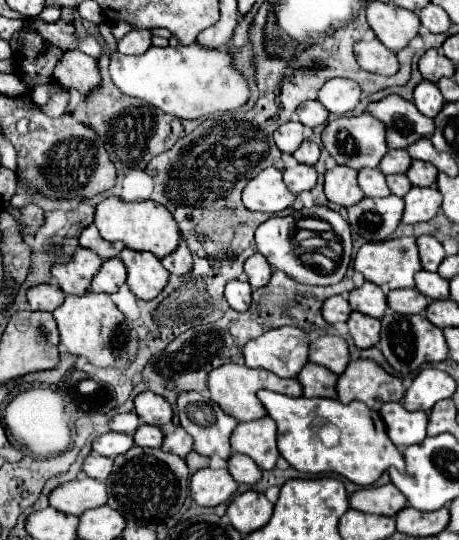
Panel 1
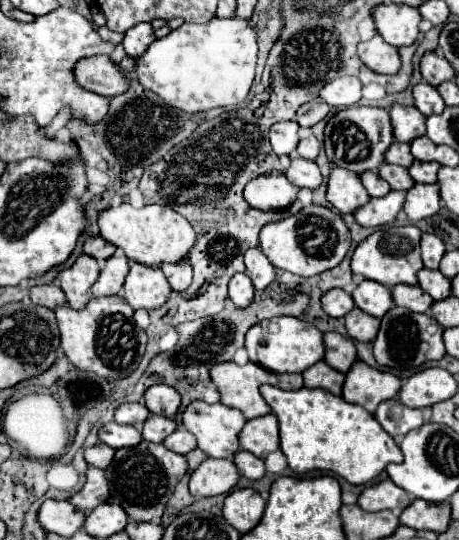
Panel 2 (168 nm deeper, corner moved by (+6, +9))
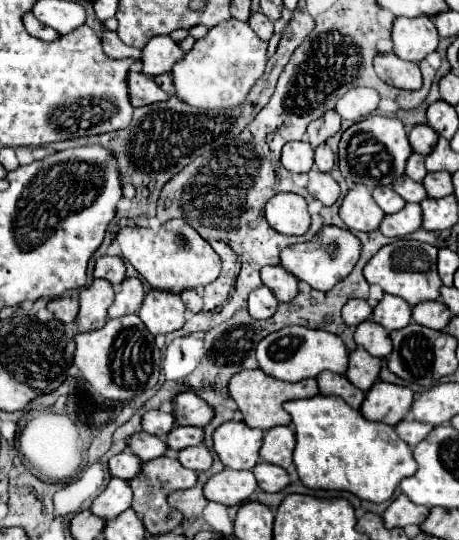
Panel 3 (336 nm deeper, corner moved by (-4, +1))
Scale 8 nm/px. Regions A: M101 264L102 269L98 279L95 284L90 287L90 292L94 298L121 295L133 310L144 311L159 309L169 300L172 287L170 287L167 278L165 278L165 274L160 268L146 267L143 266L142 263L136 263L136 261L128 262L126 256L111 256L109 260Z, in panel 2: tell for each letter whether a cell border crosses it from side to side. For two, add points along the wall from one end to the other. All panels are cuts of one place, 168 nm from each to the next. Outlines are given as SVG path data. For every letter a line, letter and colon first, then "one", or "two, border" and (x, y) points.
A: two, border (128, 262), (129, 270), (123, 281), (121, 294)

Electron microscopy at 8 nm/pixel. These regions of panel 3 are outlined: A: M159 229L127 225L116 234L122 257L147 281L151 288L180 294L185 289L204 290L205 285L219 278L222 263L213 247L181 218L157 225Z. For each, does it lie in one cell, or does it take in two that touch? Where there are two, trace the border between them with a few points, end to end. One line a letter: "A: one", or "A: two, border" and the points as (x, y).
A: one

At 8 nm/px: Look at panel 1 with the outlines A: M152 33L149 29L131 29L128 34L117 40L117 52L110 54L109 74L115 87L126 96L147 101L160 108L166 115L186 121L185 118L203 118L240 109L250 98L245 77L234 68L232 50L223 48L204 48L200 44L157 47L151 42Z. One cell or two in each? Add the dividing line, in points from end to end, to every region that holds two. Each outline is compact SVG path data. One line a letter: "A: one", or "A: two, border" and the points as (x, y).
A: two, border (152, 45), (140, 54), (125, 54), (117, 51)

